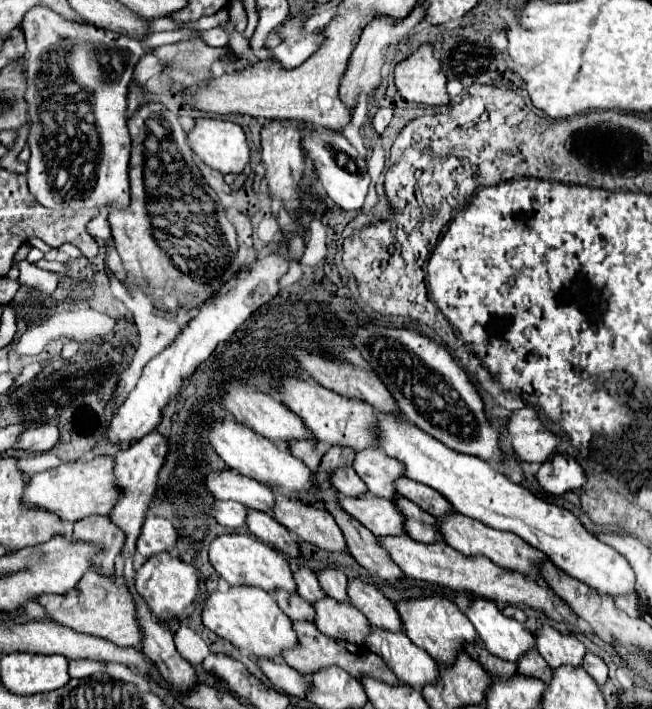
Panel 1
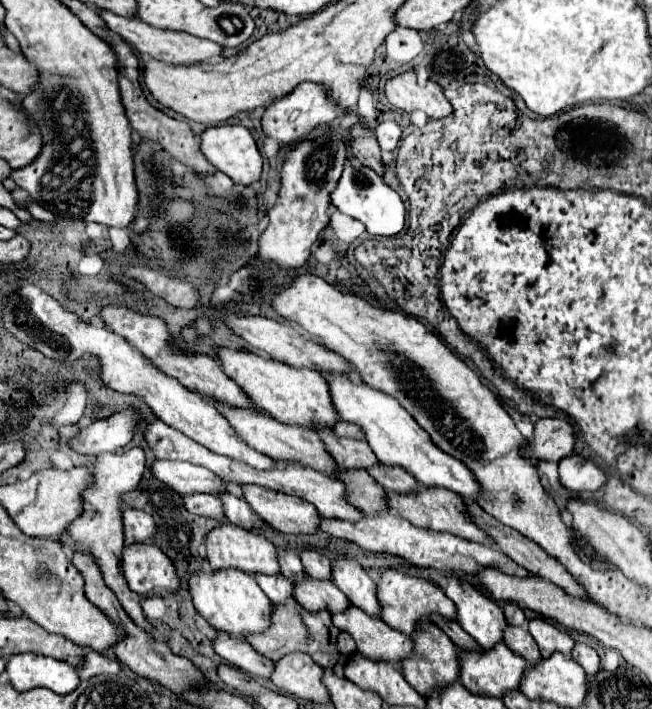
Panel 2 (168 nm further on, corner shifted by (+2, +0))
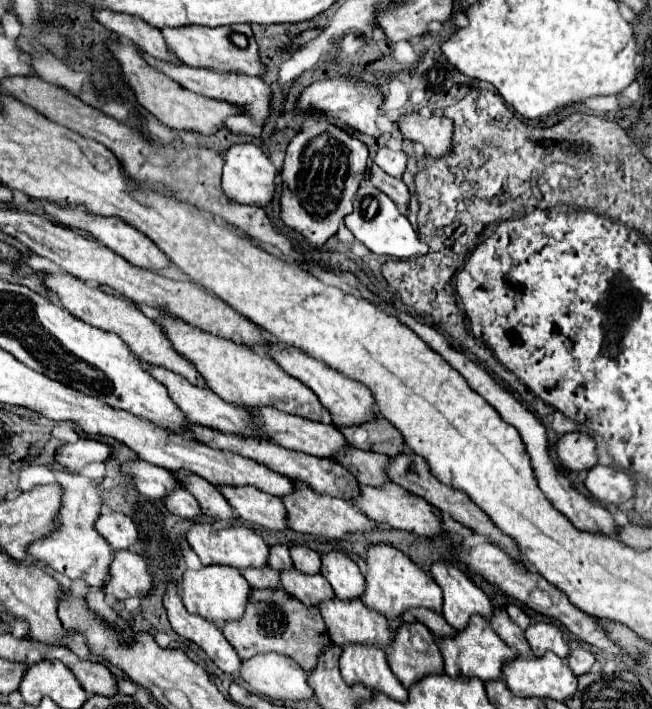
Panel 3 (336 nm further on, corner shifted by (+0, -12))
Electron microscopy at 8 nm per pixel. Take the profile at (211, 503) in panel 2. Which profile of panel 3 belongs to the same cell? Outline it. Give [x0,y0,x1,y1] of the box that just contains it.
[165,488,201,520]

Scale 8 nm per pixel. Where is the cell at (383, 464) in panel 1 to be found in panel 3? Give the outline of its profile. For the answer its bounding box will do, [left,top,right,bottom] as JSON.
[251,408,347,458]

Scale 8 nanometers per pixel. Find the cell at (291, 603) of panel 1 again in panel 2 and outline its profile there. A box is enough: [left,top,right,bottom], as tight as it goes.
[255,574,293,604]

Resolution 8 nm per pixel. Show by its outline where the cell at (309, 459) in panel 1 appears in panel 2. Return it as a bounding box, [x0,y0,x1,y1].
[209,400,335,476]

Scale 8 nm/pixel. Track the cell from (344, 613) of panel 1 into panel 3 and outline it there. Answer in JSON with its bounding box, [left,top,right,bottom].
[281,568,335,608]

